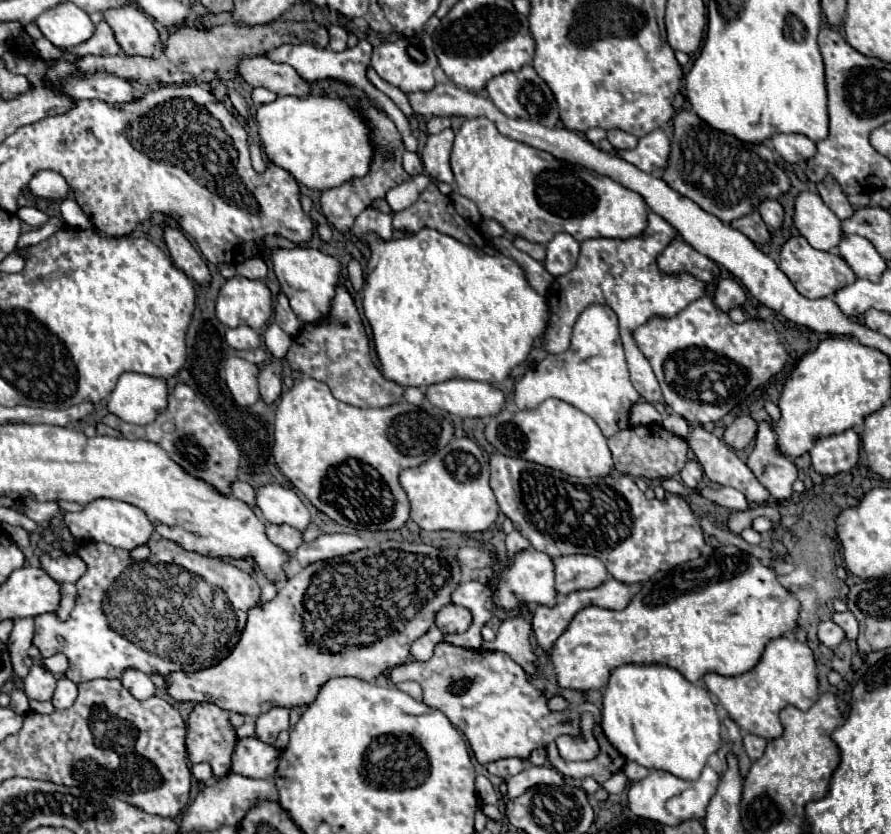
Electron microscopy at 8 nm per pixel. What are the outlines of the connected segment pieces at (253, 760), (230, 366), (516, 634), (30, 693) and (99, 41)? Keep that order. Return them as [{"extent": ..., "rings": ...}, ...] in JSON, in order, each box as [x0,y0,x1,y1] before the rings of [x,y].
[{"extent":[231,737,279,779],"rings":[[[247,737],[237,741],[231,773],[251,779],[271,779],[277,771],[277,763],[279,751],[273,745],[267,745],[257,737]]]},{"extent":[225,357,259,405],"rings":[[[229,357],[225,363],[225,381],[229,391],[233,393],[233,399],[239,405],[253,405],[259,401],[259,387],[257,387],[257,365],[241,359],[241,357]]]},{"extent":[481,615,535,673],"rings":[[[519,615],[509,617],[501,623],[499,633],[495,641],[483,641],[481,649],[485,651],[503,651],[507,653],[515,663],[519,663],[527,673],[535,673],[535,653],[529,643],[531,627],[525,623]]]},{"extent":[23,665,57,701],"rings":[[[33,665],[29,669],[29,675],[23,679],[23,691],[29,699],[35,701],[49,701],[53,697],[57,679],[51,671],[47,671],[43,665]]]},{"extent":[71,21,119,57],"rings":[[[101,21],[97,27],[95,27],[95,33],[91,39],[87,39],[85,43],[77,45],[71,49],[71,55],[73,57],[83,57],[83,55],[103,55],[103,57],[109,57],[109,55],[119,55],[119,45],[115,41],[115,35],[113,31],[109,29],[109,25],[105,21]]]}]

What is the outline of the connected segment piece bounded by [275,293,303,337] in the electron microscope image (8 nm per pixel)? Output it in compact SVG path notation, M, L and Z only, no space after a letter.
M279 293L277 305L275 305L275 323L291 337L295 337L303 327L301 321L297 319L297 315L293 313L291 305L289 305L289 299L283 293Z

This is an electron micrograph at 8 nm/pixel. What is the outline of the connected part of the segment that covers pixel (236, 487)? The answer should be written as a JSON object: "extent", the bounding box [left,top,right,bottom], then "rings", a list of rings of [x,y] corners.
{"extent":[231,481,255,507],"rings":[[[233,481],[231,495],[241,499],[241,501],[245,501],[251,507],[255,507],[255,491],[253,491],[253,487],[249,483],[245,483],[245,481]]]}

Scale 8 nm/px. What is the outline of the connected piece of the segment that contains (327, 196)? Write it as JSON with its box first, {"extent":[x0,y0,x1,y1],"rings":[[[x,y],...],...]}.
{"extent":[319,105,409,233],"rings":[[[361,105],[359,111],[361,111],[361,115],[365,117],[367,125],[371,127],[371,139],[373,139],[373,145],[375,145],[375,157],[373,157],[373,163],[371,163],[371,171],[369,171],[365,177],[361,177],[361,179],[353,179],[353,181],[349,181],[349,183],[343,183],[343,185],[339,185],[339,187],[333,187],[333,189],[323,191],[323,193],[321,193],[321,199],[319,199],[321,211],[323,211],[325,219],[327,219],[339,233],[347,233],[347,231],[353,227],[357,215],[359,215],[363,209],[367,209],[367,207],[373,203],[373,199],[385,197],[385,193],[387,193],[391,187],[395,187],[395,185],[403,183],[405,179],[409,179],[409,175],[407,175],[407,173],[403,171],[403,167],[401,167],[401,157],[403,157],[403,153],[405,153],[405,147],[403,147],[403,141],[401,141],[401,135],[399,135],[399,131],[397,131],[395,123],[393,123],[387,115],[379,113],[375,107]]]}

